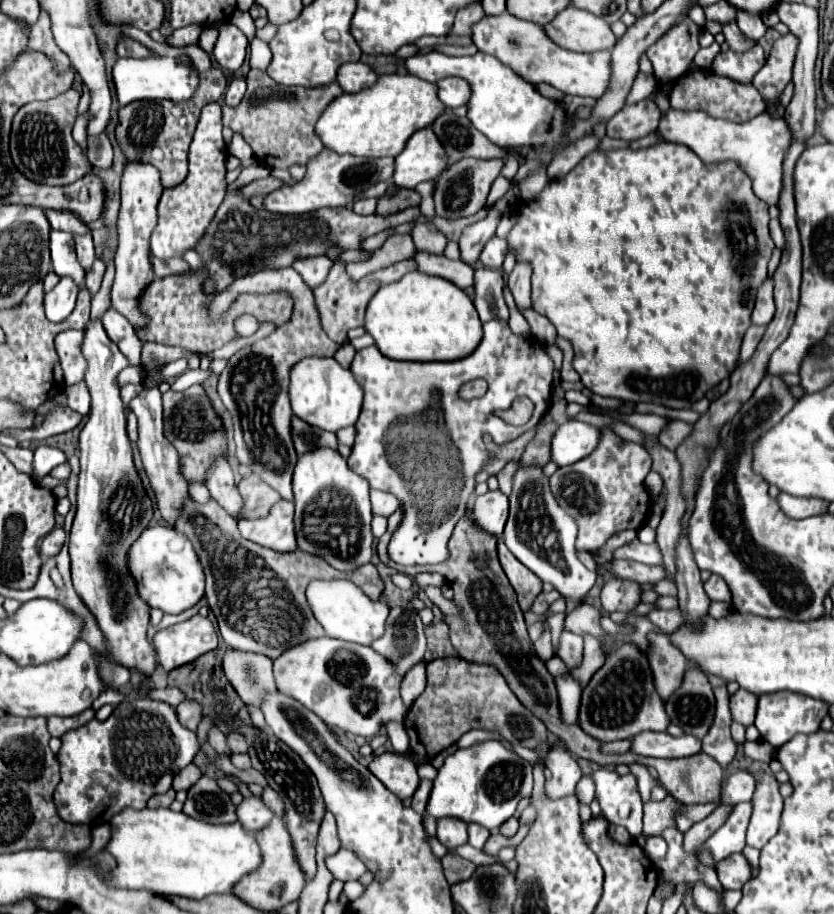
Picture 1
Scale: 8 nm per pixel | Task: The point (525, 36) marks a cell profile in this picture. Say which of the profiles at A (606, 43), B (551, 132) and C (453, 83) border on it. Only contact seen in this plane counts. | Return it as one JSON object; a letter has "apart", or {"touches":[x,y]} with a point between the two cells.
{"A":{"touches":[569,49]},"B":{"touches":[508,66]},"C":"apart"}

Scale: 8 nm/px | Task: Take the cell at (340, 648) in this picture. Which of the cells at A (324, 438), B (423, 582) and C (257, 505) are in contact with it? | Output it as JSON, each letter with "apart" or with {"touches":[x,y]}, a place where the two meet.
{"A":"apart","B":"apart","C":"apart"}

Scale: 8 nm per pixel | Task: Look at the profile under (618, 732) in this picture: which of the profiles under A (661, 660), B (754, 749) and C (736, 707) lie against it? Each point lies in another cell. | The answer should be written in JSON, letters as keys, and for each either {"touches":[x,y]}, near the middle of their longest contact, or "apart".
{"A":{"touches":[653,679]},"B":"apart","C":"apart"}

